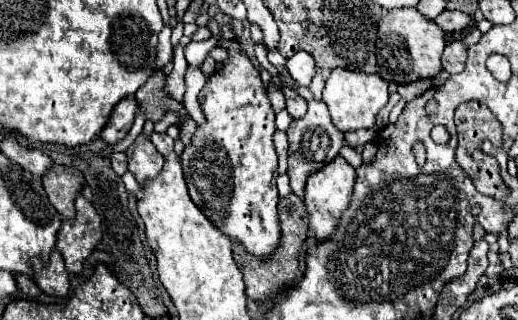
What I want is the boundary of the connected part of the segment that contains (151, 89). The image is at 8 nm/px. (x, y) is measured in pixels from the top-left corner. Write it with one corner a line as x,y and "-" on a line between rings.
156,71
148,83
144,87
140,87
140,91
136,91
136,99
138,101
144,101
144,113
146,113
146,119
152,119
154,123
157,123
163,117
163,109
170,109
172,111
178,111
180,113
180,119
184,121
186,119
186,109
182,103
166,97
162,93
162,85
164,85
164,79
166,75
162,75
160,71

